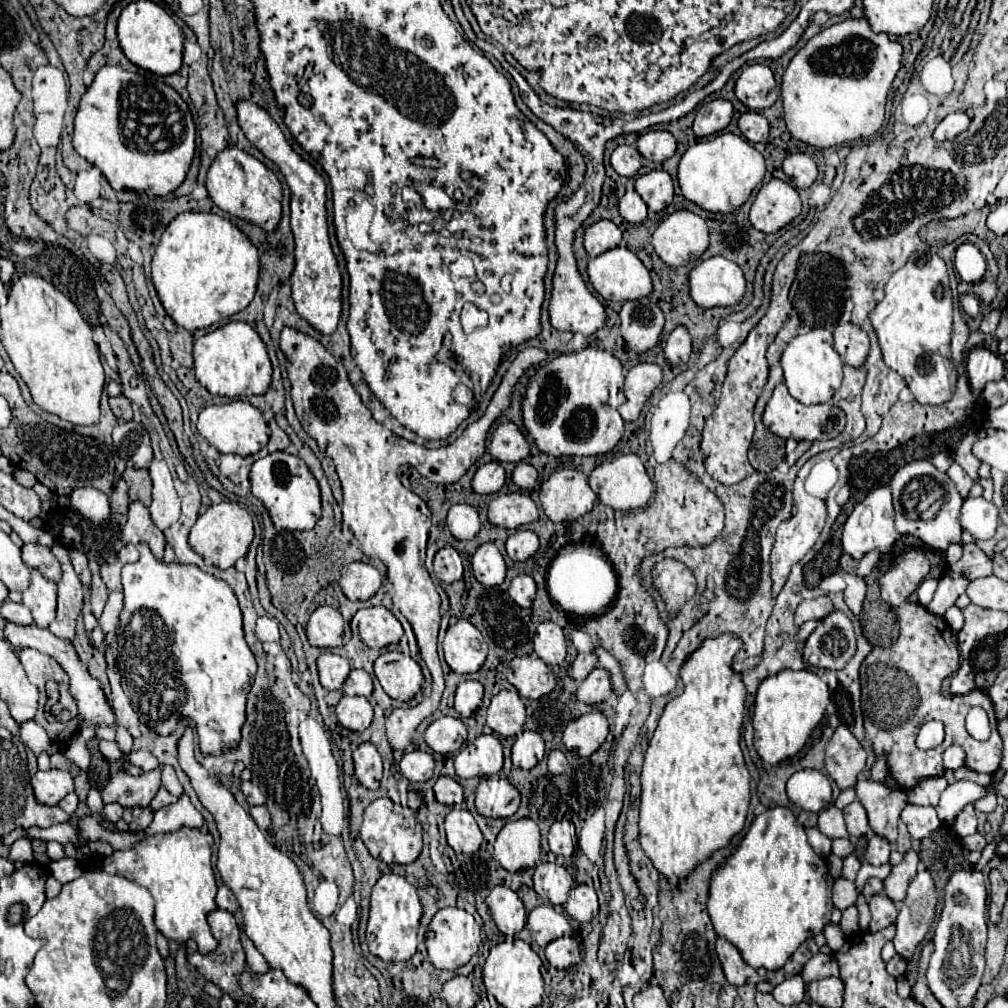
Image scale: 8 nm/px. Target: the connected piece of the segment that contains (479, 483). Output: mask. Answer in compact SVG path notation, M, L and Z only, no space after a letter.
M497 461L481 465L473 477L473 489L475 493L481 495L497 493L503 485L505 485L505 469Z

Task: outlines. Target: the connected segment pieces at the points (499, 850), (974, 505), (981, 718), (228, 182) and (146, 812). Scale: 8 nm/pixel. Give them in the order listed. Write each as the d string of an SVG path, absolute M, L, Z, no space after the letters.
M517 819L505 823L493 845L495 861L509 873L535 867L539 861L539 827L533 819Z
M967 497L963 501L959 523L973 539L991 539L997 529L997 507L983 497Z
M973 707L969 711L969 715L967 715L967 731L977 741L985 741L991 735L989 719L987 719L987 713L985 713L983 707Z
M229 145L209 167L205 187L213 203L229 215L245 219L263 231L275 231L281 221L281 183L273 171L245 151Z
M133 807L131 809L133 811L133 821L131 821L131 829L145 829L149 823L151 823L151 819L153 819L153 811L151 809L145 809L145 807Z

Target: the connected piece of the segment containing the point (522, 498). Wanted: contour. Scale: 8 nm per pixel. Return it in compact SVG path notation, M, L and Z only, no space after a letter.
M503 493L489 503L489 521L497 527L517 529L537 521L537 517L537 505L529 495L523 493Z

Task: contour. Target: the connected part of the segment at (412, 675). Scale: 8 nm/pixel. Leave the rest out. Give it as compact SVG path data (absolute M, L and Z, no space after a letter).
M387 651L375 661L375 677L395 701L413 699L423 685L421 667L409 655L399 651Z

